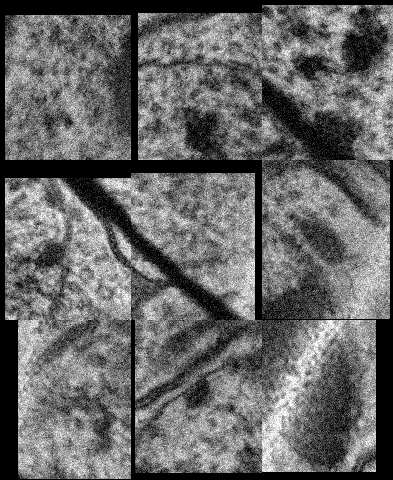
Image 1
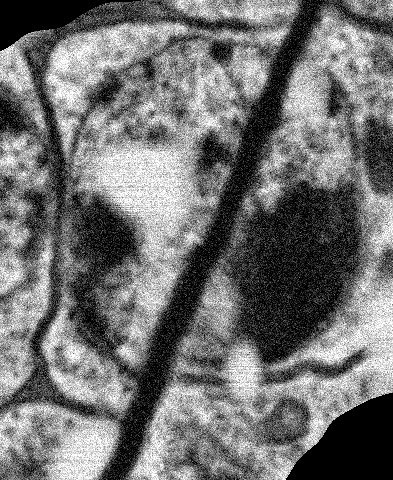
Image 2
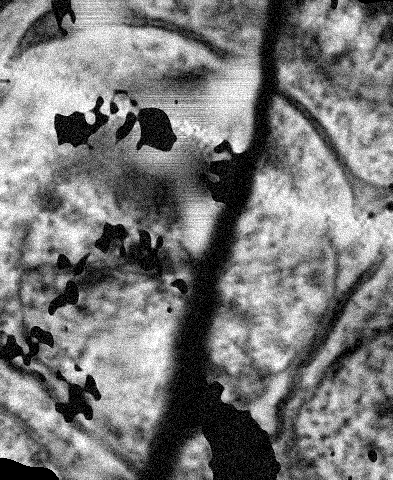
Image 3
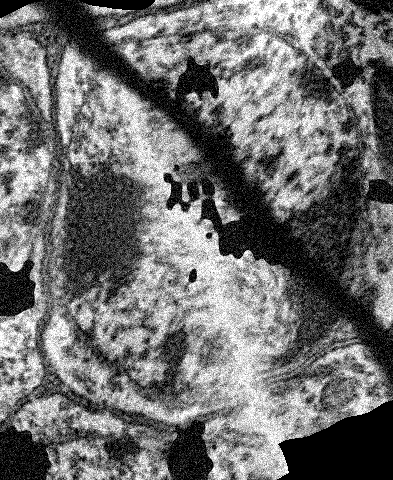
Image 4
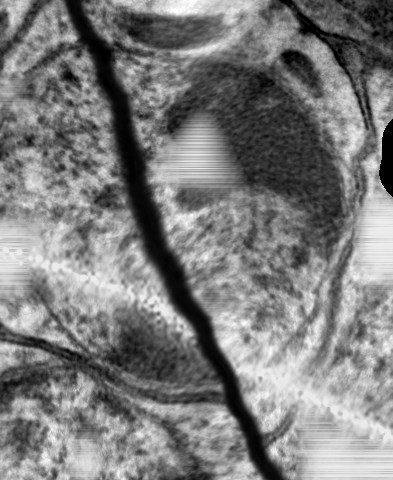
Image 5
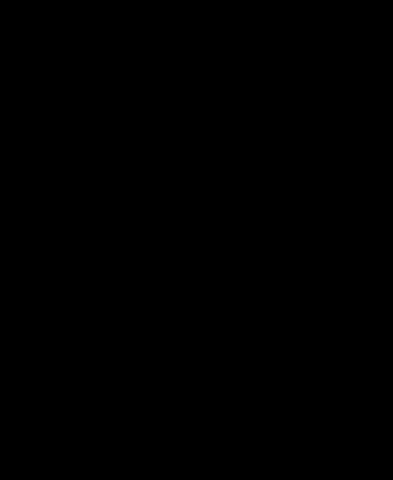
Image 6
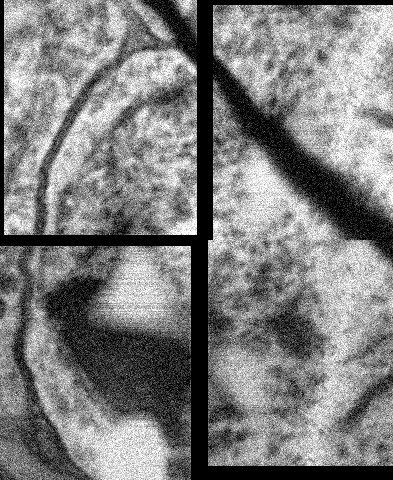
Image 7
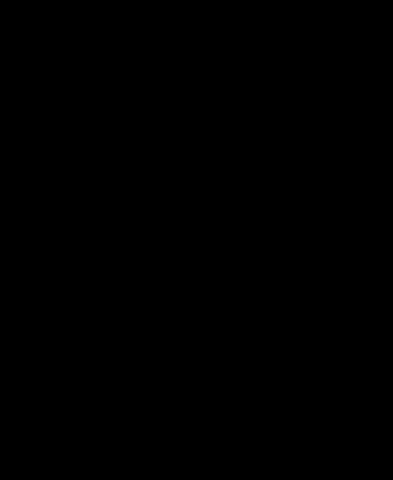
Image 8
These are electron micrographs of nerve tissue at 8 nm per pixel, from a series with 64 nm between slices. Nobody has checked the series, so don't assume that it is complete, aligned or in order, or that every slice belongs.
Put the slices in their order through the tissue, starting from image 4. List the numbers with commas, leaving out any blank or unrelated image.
4, 5, 2, 1, 7, 3

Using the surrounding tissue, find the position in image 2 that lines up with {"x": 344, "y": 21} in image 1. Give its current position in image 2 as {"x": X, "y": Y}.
{"x": 214, "y": 121}

